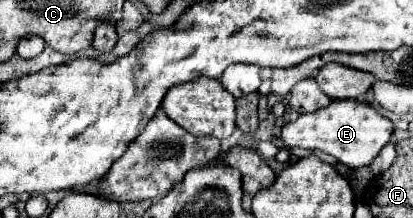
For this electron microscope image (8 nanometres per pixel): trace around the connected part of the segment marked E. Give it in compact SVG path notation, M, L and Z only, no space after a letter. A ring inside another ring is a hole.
M334 100L330 106L310 114L300 114L280 130L280 142L292 150L320 150L334 156L344 166L356 170L368 166L392 136L392 122L376 112L370 104L358 100Z

